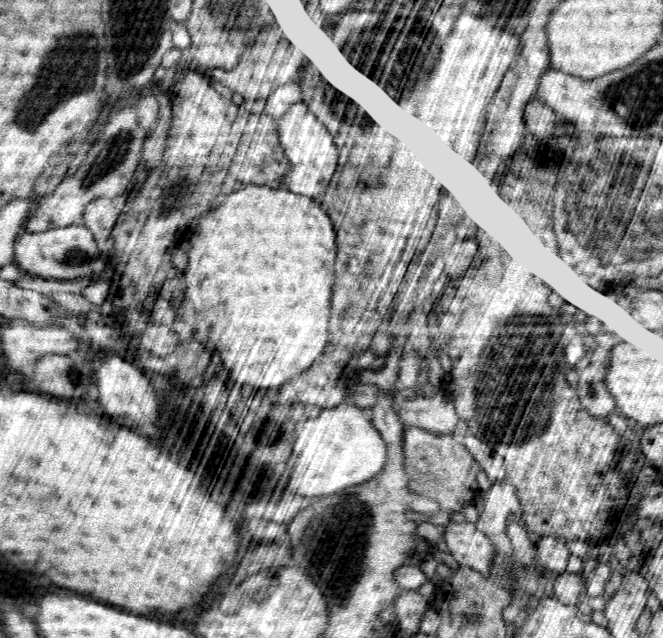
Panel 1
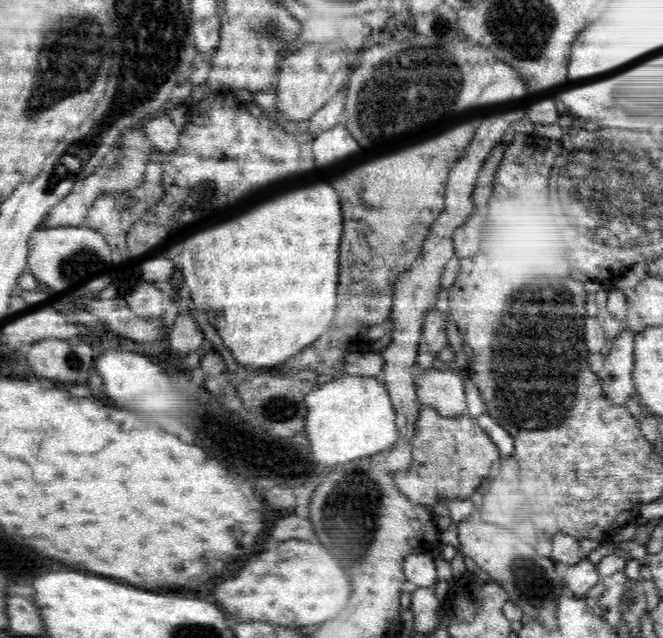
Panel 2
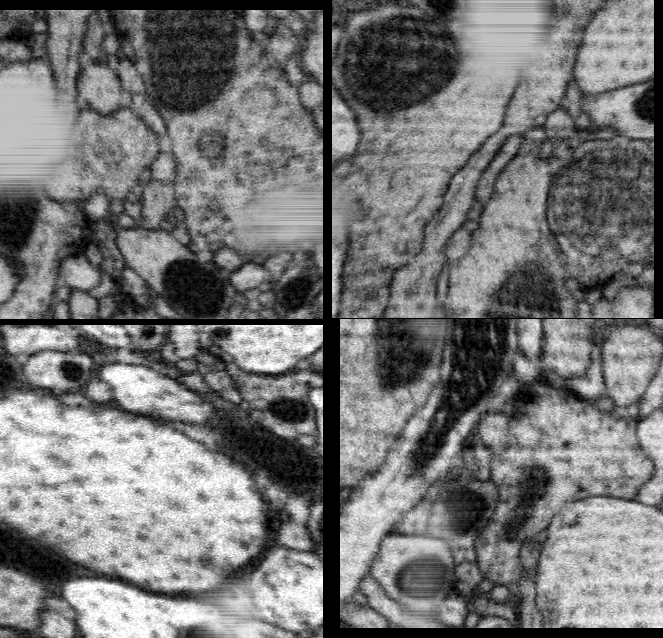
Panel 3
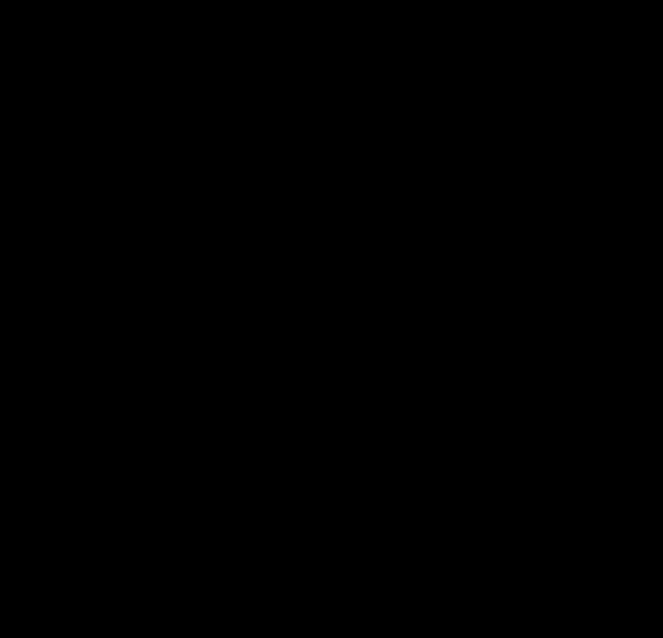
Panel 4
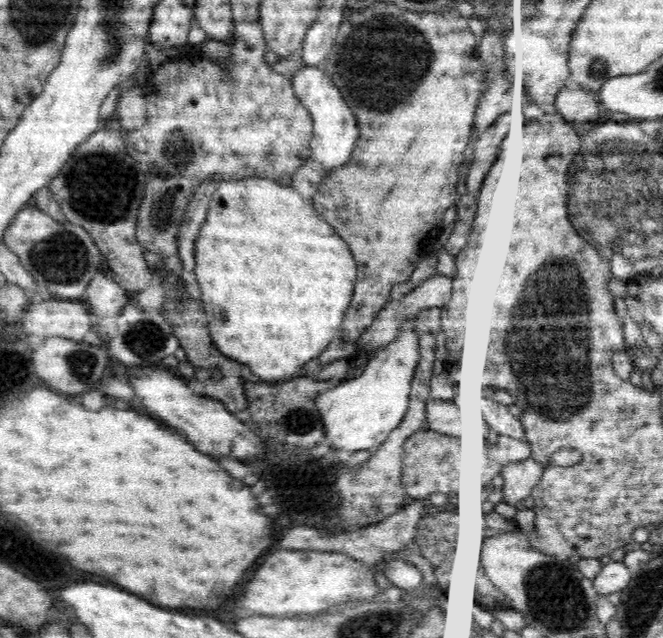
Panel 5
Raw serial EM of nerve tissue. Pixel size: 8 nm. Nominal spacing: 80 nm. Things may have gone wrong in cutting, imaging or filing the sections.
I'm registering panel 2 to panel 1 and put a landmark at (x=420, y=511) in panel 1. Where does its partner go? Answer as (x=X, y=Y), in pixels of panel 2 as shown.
(x=428, y=498)

